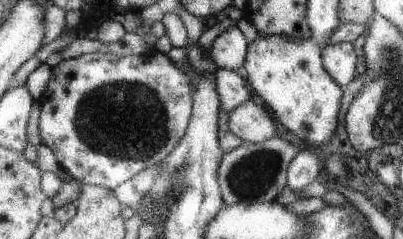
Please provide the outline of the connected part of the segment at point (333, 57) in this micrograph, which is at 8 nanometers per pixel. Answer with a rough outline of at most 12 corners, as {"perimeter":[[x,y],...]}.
{"perimeter":[[351,42],[323,47],[324,67],[341,86],[357,77]]}

